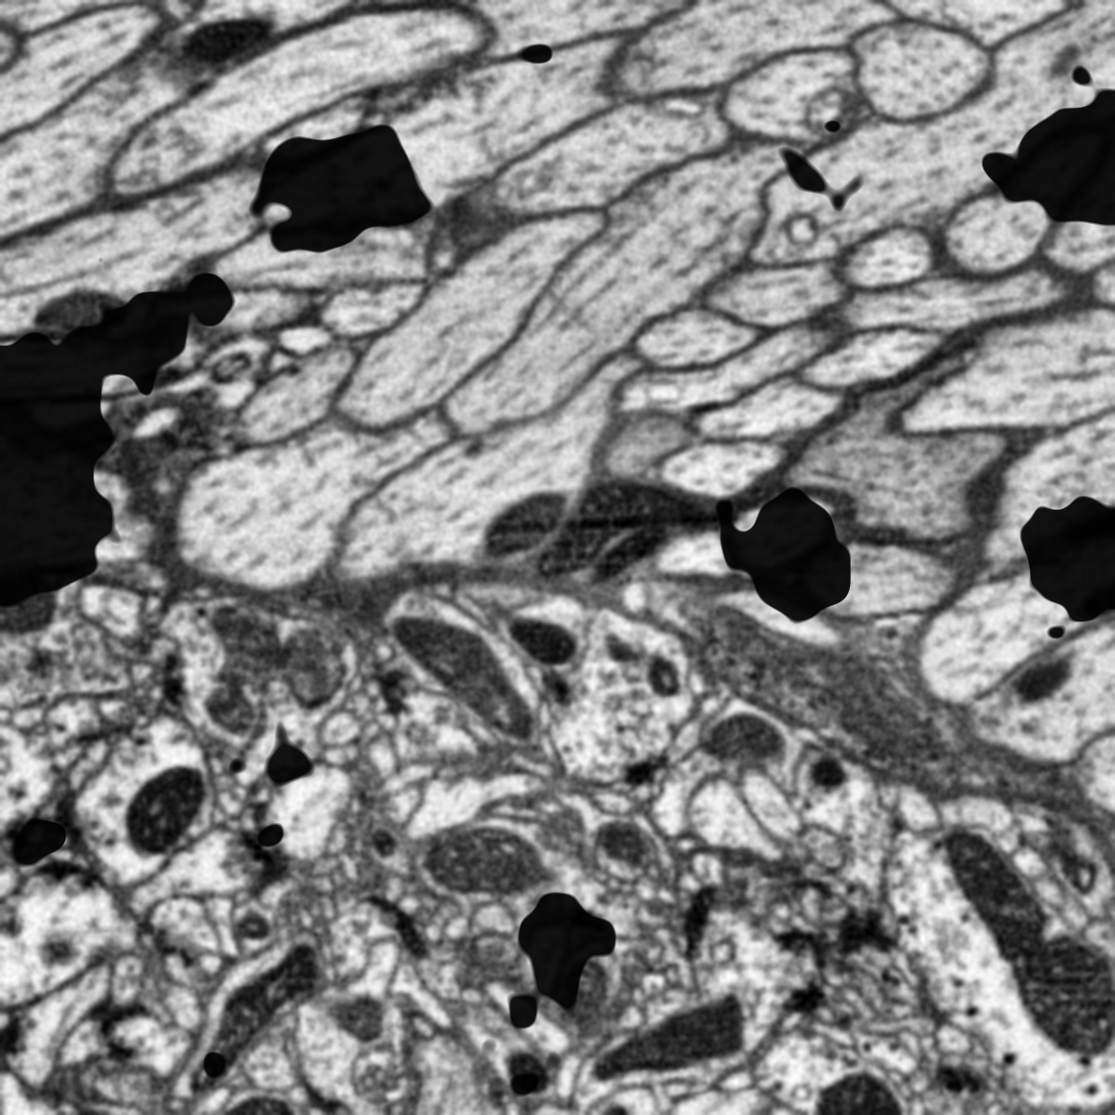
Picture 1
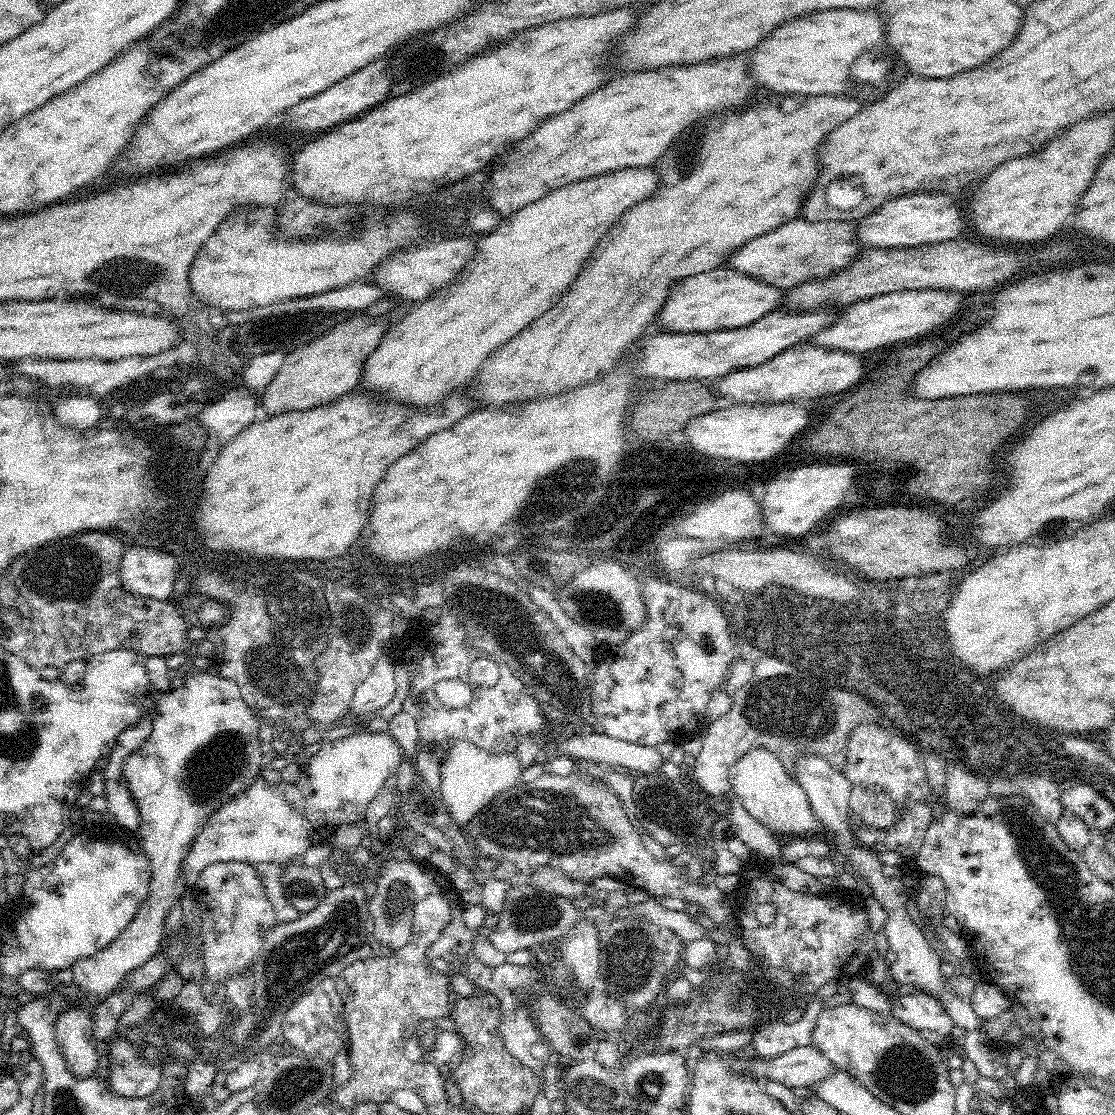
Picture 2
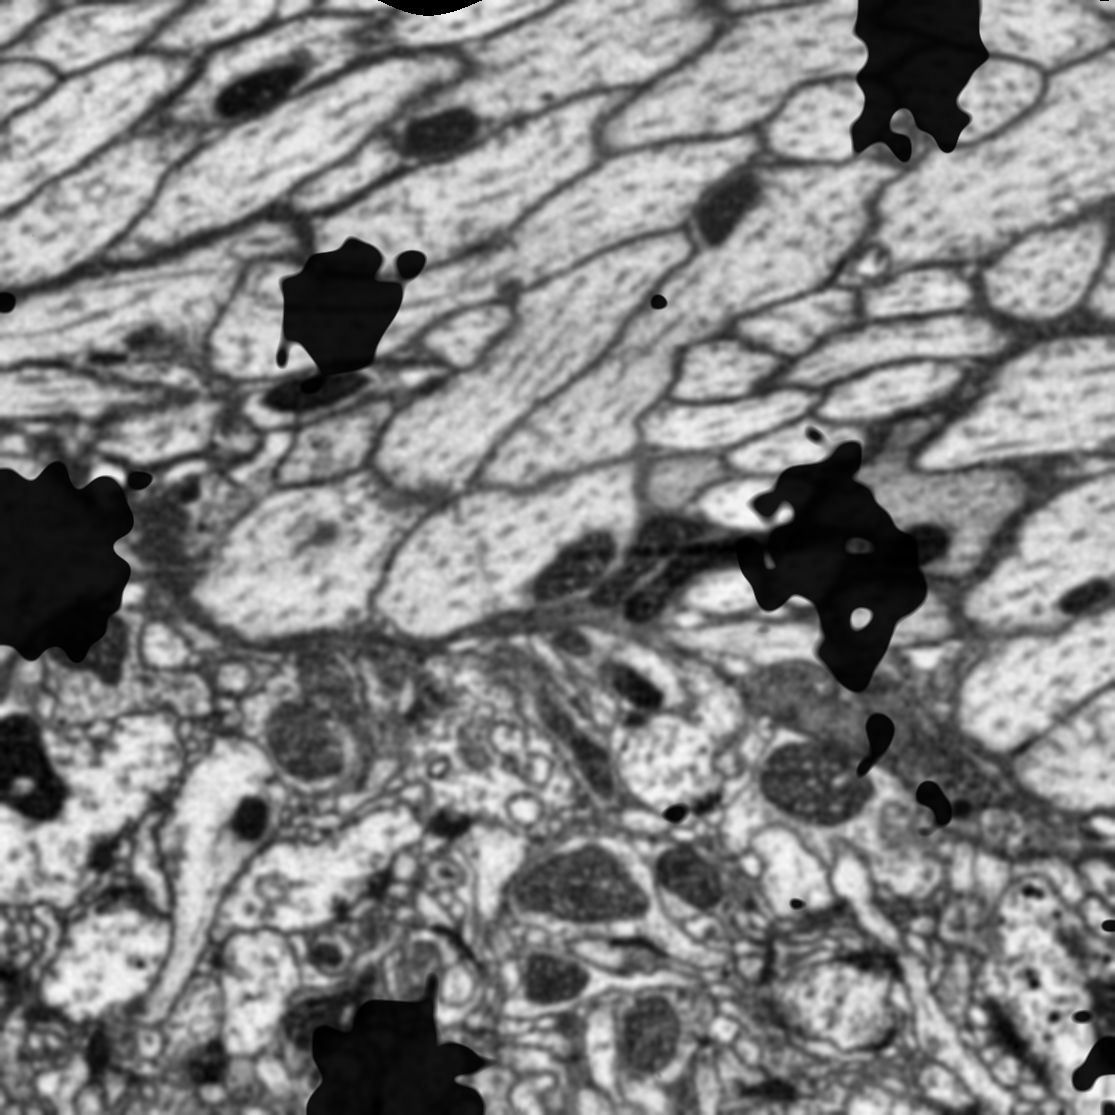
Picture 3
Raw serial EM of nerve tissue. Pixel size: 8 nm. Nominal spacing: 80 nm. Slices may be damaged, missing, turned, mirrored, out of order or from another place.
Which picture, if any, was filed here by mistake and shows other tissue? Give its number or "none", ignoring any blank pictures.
none

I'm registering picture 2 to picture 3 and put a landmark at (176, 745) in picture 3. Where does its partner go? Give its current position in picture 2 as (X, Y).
(153, 680)

